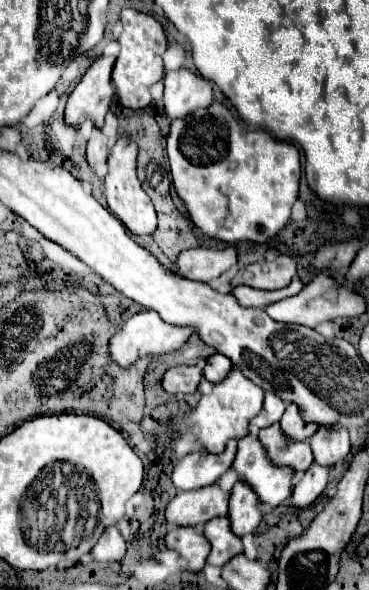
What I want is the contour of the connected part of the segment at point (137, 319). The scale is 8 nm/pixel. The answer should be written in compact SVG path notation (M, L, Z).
M144 310L134 314L128 322L122 324L122 328L114 334L114 338L110 340L110 356L114 362L118 362L120 366L130 366L134 364L140 356L146 354L166 354L166 352L174 352L178 348L182 348L182 344L190 338L192 328L180 328L180 326L172 326L168 322L164 322L160 318L158 312L152 310Z

